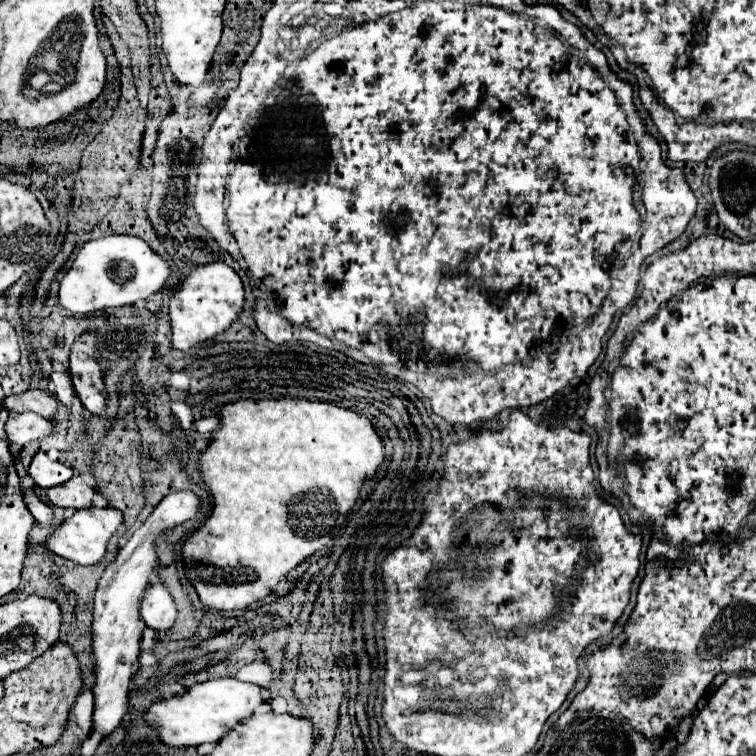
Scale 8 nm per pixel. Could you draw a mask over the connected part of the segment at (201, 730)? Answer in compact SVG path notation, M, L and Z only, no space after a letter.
M217 678L201 684L193 684L187 694L173 696L169 700L155 702L147 712L147 722L159 730L161 742L183 748L183 746L199 746L205 742L219 742L225 732L231 732L241 720L253 716L255 708L265 704L263 688L257 684L241 682L237 678Z

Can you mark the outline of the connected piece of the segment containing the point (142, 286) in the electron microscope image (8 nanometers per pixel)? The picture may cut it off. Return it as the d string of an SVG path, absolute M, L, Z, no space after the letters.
M111 234L99 240L89 240L81 246L73 268L61 280L59 304L75 316L135 304L161 292L171 274L173 270L169 262L153 252L145 240L139 236Z

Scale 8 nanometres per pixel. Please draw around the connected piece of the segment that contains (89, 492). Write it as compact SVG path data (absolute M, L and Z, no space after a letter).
M73 476L65 484L59 484L59 486L47 490L47 498L53 506L73 508L73 510L91 506L93 496L95 496L95 488L85 484L85 480L81 476Z

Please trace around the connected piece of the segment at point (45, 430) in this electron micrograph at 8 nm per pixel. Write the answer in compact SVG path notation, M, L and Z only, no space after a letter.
M11 412L7 418L7 424L5 424L5 430L7 430L7 436L11 442L25 446L29 442L43 440L49 434L53 434L53 424L33 412L23 412L23 414Z

